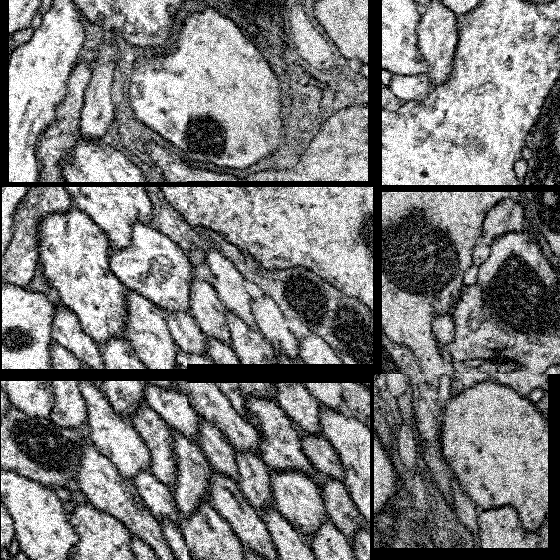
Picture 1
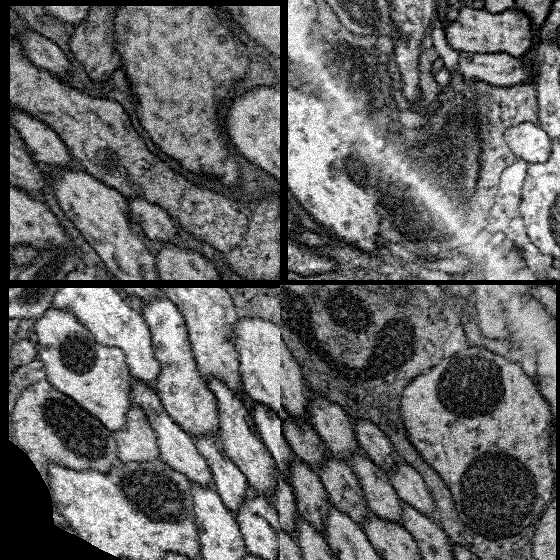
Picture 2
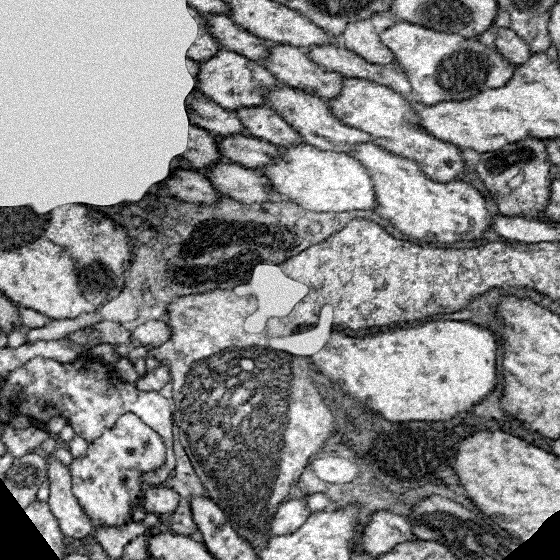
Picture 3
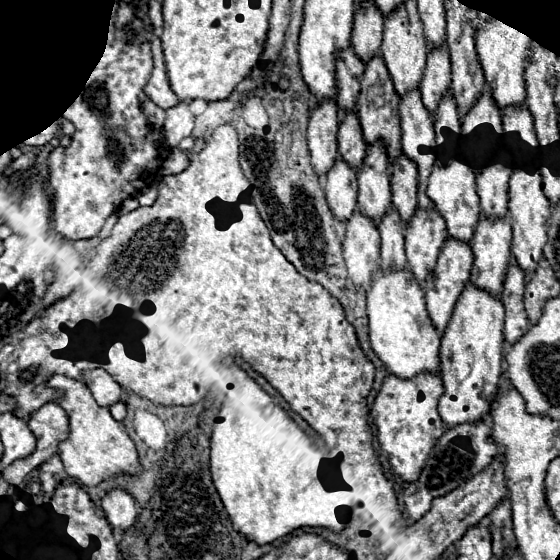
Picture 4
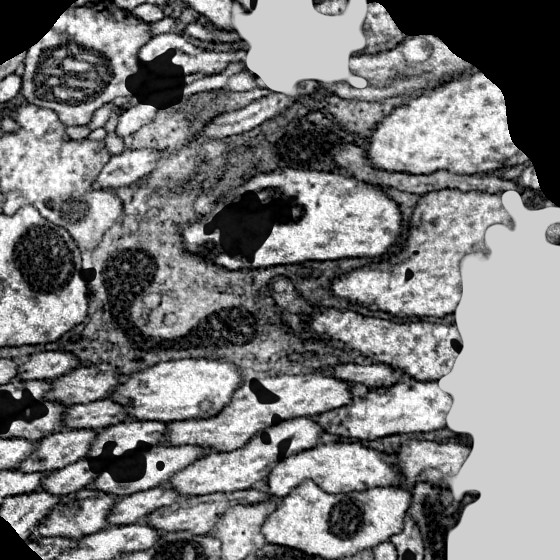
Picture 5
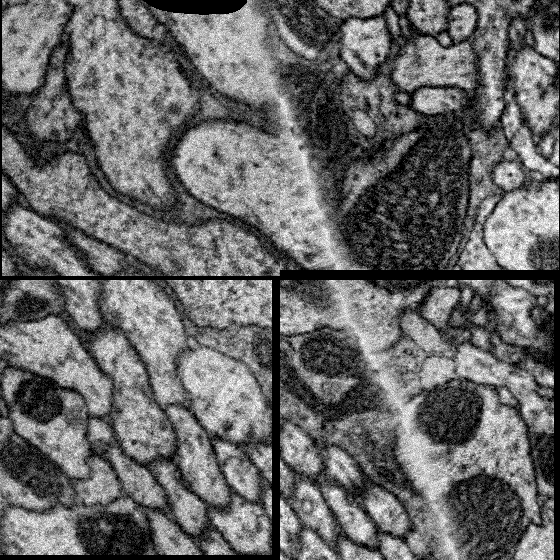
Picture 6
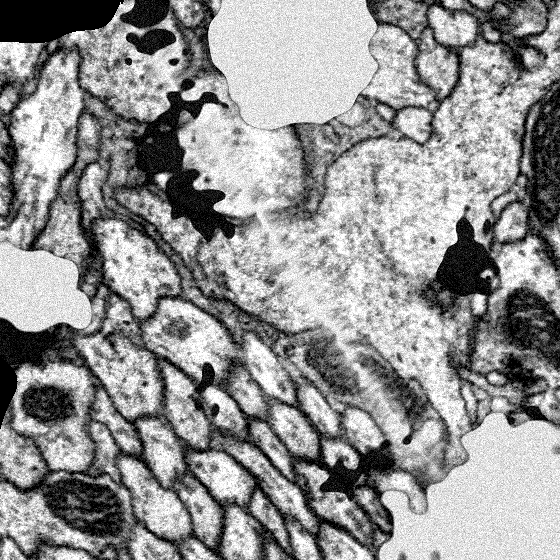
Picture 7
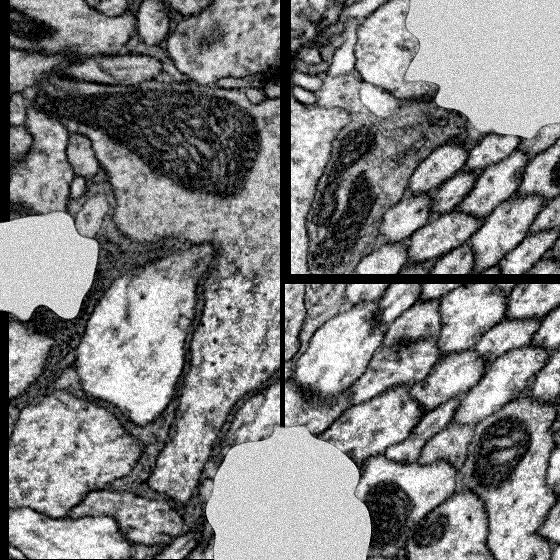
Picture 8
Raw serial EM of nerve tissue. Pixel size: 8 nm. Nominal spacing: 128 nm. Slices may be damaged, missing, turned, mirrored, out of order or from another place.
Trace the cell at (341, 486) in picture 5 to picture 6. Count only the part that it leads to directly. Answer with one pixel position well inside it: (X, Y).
(48, 347)

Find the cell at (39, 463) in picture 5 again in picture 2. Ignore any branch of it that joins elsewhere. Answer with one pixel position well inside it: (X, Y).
(313, 501)

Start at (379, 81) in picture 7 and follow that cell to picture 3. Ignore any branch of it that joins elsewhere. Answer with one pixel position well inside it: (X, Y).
(325, 541)

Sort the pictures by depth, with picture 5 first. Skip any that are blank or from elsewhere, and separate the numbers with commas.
5, 2, 6, 3, 8, 4, 7, 1

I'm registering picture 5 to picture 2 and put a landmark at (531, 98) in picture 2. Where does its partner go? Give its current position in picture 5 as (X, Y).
(195, 20)

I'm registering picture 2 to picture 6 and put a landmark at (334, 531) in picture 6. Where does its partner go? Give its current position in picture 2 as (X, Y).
(347, 485)

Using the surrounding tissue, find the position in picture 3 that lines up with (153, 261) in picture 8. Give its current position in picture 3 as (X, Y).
(360, 396)

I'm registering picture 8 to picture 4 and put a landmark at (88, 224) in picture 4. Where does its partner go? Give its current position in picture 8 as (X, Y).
(198, 67)

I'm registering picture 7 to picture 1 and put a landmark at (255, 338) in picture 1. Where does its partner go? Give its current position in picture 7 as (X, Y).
(281, 397)

